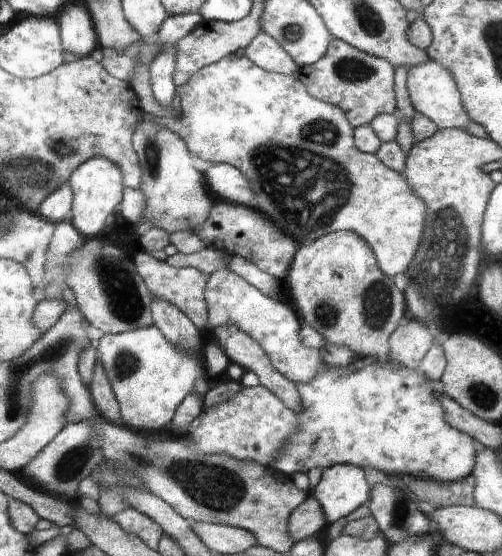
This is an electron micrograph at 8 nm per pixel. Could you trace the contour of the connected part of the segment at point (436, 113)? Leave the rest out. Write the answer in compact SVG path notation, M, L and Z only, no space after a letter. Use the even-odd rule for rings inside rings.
M429 58L422 65L410 67L406 80L412 106L416 111L428 116L439 129L465 129L470 122L473 122L463 105L458 83L441 62Z

